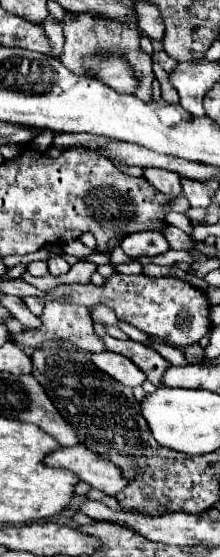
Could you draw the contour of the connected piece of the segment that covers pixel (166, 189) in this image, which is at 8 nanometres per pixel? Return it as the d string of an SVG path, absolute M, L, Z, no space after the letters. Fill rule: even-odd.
M146 168L144 170L144 178L162 194L170 196L170 198L178 198L182 194L182 184L180 184L180 176L172 174L168 170L160 170L160 168Z

